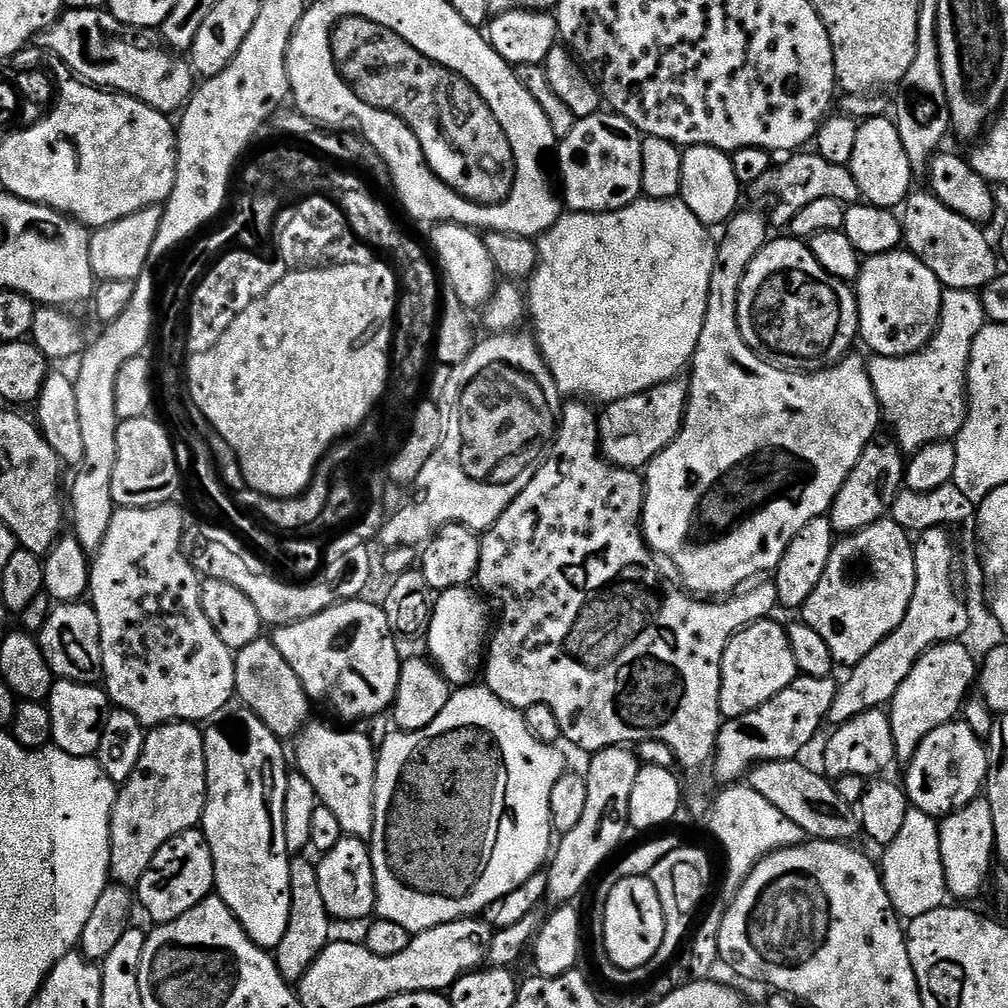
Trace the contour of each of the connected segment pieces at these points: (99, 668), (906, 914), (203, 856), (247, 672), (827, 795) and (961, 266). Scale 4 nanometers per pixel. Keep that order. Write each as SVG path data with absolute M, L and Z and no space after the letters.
M91 603L56 604L48 615L46 626L38 633L40 649L50 666L53 677L73 680L79 684L99 685L104 678L102 642L98 614Z
M909 807L901 831L883 852L884 858L880 860L881 876L898 916L909 920L945 905L948 895L941 862L939 823L935 817Z
M203 831L183 832L170 838L170 842L154 854L154 862L150 862L138 885L138 904L148 911L153 925L169 924L213 895L215 882L214 862Z
M261 638L250 642L250 646L239 649L235 653L236 657L236 696L245 704L245 709L250 710L251 715L257 716L258 719L265 724L275 734L281 738L287 736L295 737L309 723L308 704L310 705L310 697L306 694L306 690L302 686L302 682L298 682L298 674L294 674L294 670L290 670L290 662L286 662L286 658L282 658L282 654L278 654L278 646L274 646L271 639Z
M799 759L771 760L757 764L746 777L748 787L758 790L766 802L778 806L790 822L802 826L805 837L813 840L852 842L861 835L860 817L857 809L838 798L835 783L823 771L807 768Z
M916 190L909 195L902 205L902 223L907 251L930 266L945 289L983 290L997 277L998 252L993 241L988 241L985 229L962 218L962 214L954 214L931 191Z

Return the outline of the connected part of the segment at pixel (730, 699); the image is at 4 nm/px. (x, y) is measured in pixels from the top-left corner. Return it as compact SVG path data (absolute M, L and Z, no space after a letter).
M769 618L748 625L741 632L737 632L736 637L726 646L720 667L720 714L724 720L733 720L750 714L750 710L758 710L758 706L770 702L774 694L786 690L786 686L795 682L798 673L794 654L790 654L788 629L783 623L775 624L774 621L775 619Z

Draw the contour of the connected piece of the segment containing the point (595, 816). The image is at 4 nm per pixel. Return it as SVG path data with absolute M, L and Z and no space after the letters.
M631 747L604 748L591 753L586 771L586 811L582 822L574 830L563 833L564 840L555 845L554 855L547 865L549 901L564 906L588 884L588 879L604 864L604 859L624 840L624 831L629 831L628 811L630 794L634 790L634 781L638 779L638 770L642 767L640 757Z

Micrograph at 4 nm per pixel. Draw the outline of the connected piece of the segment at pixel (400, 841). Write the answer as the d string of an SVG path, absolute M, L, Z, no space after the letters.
M460 686L446 702L442 714L417 732L392 733L381 743L376 757L376 821L370 841L372 869L376 879L376 910L375 915L382 920L398 922L398 926L406 926L413 934L425 932L434 926L442 926L446 922L463 920L483 913L494 902L508 896L518 886L522 886L535 872L545 867L553 847L554 829L550 818L550 790L554 790L554 782L562 778L566 771L564 756L559 747L543 744L530 730L524 721L523 711L511 708L502 698L498 698L487 686Z

